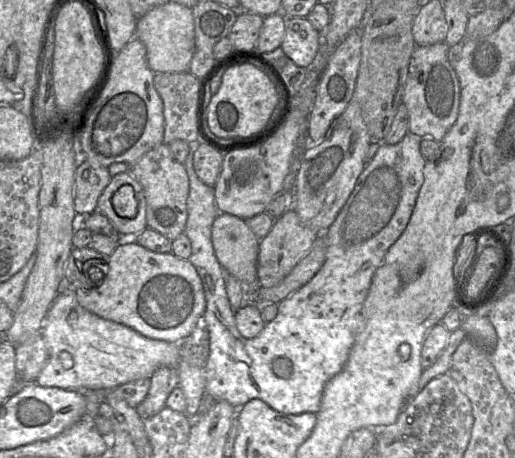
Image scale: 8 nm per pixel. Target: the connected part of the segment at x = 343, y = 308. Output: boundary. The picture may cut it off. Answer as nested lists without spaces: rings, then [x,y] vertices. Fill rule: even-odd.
[[[408,132],[397,144],[380,144],[376,155],[357,178],[345,205],[325,232],[326,258],[321,269],[307,284],[278,304],[275,319],[253,339],[243,338],[236,327],[235,311],[230,306],[225,288],[225,270],[215,256],[211,240],[213,222],[219,214],[214,189],[198,179],[193,167],[195,145],[192,146],[184,162],[189,179],[184,234],[191,245],[188,260],[201,279],[206,302],[202,323],[209,334],[209,354],[204,367],[205,392],[216,401],[227,401],[236,409],[252,399],[259,399],[285,415],[318,412],[326,384],[344,368],[356,337],[364,327],[363,305],[373,276],[383,264],[389,248],[402,235],[412,215],[424,182],[426,160],[420,152],[421,140],[422,137]]]

